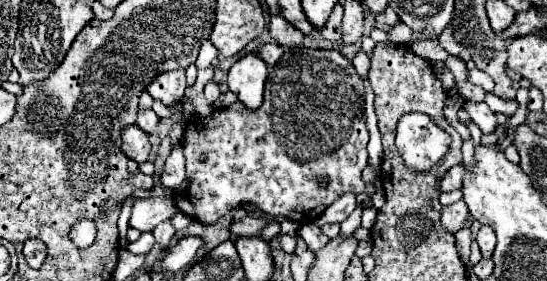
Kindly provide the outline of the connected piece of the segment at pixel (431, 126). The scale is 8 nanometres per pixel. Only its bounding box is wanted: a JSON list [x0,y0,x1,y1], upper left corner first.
[398,114,450,170]

